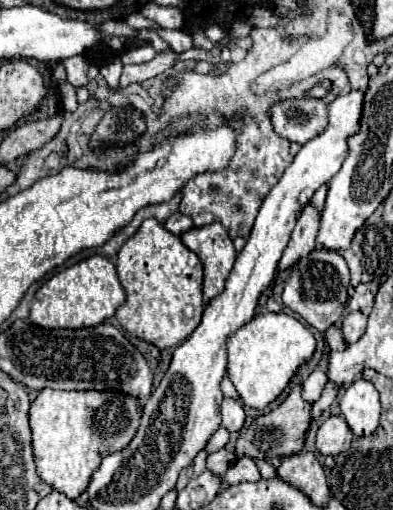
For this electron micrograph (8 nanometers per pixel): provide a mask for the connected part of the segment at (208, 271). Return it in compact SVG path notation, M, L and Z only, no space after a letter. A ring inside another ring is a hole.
M219 222L201 228L191 228L183 232L179 238L203 262L203 300L207 304L209 298L221 294L221 286L225 286L225 278L233 268L233 258L237 256L233 240Z

